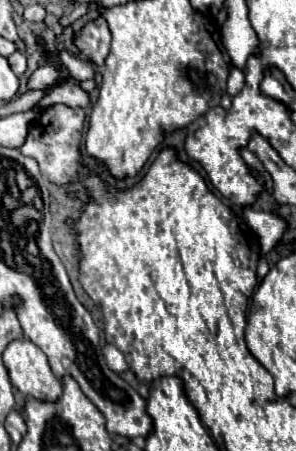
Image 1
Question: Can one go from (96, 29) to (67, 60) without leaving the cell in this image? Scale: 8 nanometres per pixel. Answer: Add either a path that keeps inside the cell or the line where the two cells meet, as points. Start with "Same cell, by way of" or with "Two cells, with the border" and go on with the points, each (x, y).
Two cells, with the border (80, 57), (80, 59), (84, 59), (84, 61), (87, 61), (89, 64), (92, 64), (94, 67), (96, 67), (98, 71)

